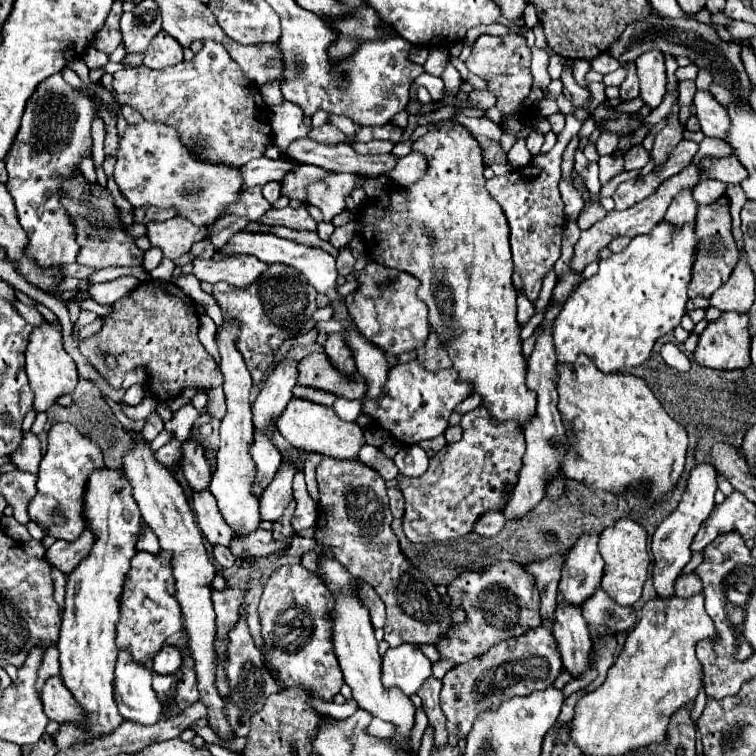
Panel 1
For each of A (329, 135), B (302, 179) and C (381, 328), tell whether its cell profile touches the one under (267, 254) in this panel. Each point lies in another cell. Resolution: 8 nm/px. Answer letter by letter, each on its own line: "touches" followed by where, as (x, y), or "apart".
A: apart
B: apart
C: touches (346, 308)

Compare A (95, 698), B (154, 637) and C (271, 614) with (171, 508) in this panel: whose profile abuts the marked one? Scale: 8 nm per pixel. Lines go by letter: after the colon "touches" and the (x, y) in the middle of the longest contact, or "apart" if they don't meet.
A: touches (132, 493)
B: touches (175, 586)
C: apart

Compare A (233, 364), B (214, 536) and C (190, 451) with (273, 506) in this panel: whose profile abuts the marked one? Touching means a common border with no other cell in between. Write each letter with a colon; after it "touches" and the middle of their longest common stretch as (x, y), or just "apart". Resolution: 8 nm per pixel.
A: touches (258, 508)
B: apart
C: apart

